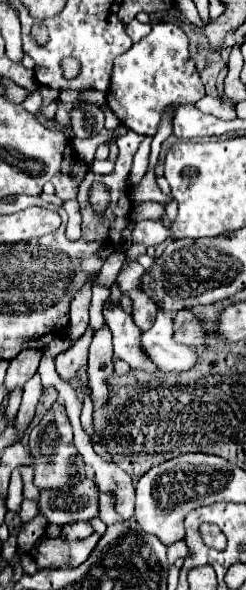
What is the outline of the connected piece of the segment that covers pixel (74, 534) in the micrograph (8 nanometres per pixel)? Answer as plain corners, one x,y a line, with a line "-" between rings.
74,522
70,526
64,526
62,530
66,530
64,532
66,540
80,540
80,538
86,538
92,534
92,528
88,522

